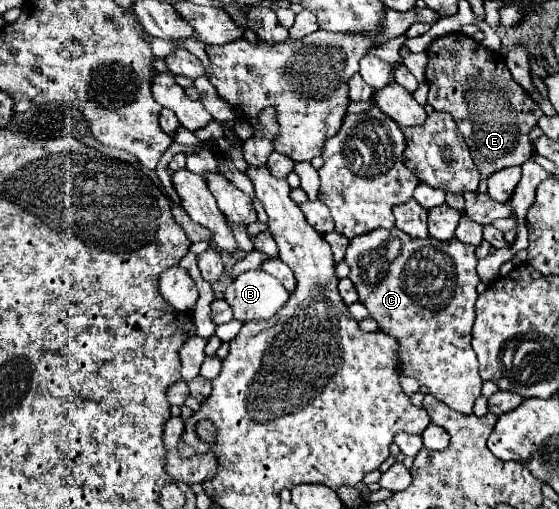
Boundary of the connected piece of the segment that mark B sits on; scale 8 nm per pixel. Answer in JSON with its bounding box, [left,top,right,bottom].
[224,269,290,321]

